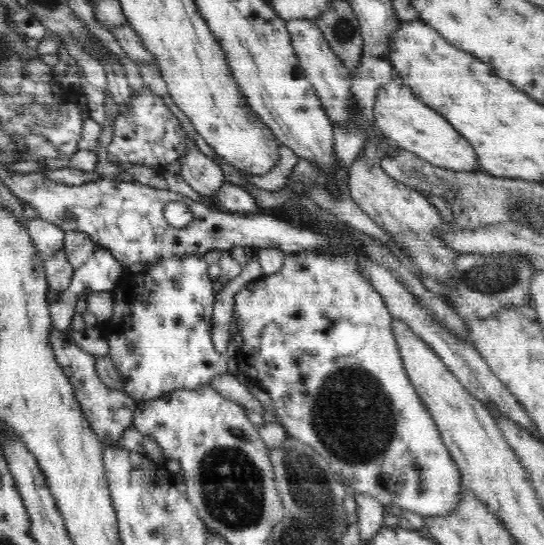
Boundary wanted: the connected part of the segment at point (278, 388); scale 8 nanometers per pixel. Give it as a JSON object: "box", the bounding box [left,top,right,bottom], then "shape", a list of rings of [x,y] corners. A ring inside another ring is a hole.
{"box":[233,250,462,518],"shape":[[[303,250],[287,254],[283,261],[283,267],[277,273],[271,275],[264,273],[259,279],[246,283],[237,293],[233,307],[236,327],[239,335],[243,337],[243,344],[239,347],[235,360],[237,369],[247,377],[250,384],[259,385],[263,391],[269,394],[276,410],[276,421],[283,425],[288,436],[311,446],[322,458],[325,458],[330,469],[345,485],[351,486],[357,494],[374,497],[384,507],[399,506],[403,510],[414,512],[424,518],[447,515],[456,511],[456,506],[462,499],[460,471],[441,439],[435,420],[431,418],[431,414],[423,405],[419,394],[415,391],[415,386],[411,384],[411,380],[405,372],[405,366],[403,366],[401,354],[399,354],[399,346],[395,340],[395,332],[391,326],[394,317],[385,307],[385,302],[376,288],[359,270],[353,252],[339,252],[331,256],[331,254],[323,254],[323,251]]]}

